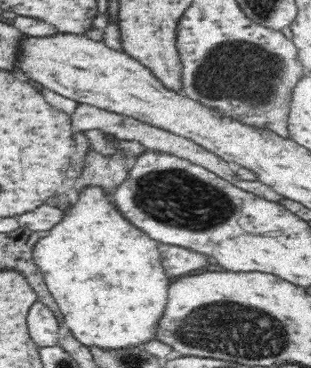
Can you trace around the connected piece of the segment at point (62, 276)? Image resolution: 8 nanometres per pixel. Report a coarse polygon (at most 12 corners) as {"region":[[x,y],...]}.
{"region":[[99,187],[32,253],[89,350],[158,340],[158,242]]}

